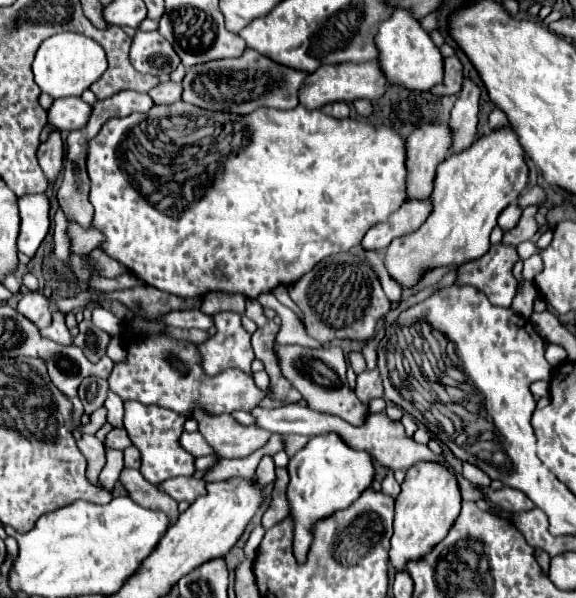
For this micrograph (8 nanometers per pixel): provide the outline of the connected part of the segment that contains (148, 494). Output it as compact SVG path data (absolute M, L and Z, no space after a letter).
M124 467L119 477L129 496L140 506L158 511L166 511L170 525L178 519L176 501L170 499L170 495L164 495L158 491L156 485L152 485L144 479L138 469Z

